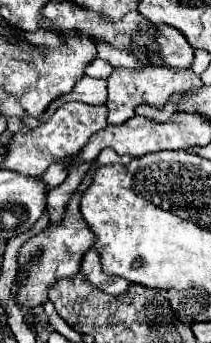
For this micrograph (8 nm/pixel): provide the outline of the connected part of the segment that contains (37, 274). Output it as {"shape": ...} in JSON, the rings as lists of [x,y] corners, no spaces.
{"shape":[[[104,149],[104,151],[96,157],[96,161],[90,165],[90,171],[88,171],[86,177],[82,179],[82,183],[80,183],[80,187],[76,189],[76,193],[70,197],[70,203],[68,203],[68,209],[66,209],[66,215],[64,215],[62,223],[56,225],[56,227],[44,229],[40,235],[36,235],[36,237],[32,237],[32,239],[28,239],[28,241],[24,243],[24,247],[22,247],[22,251],[20,251],[20,257],[18,257],[18,263],[20,263],[20,265],[24,265],[26,261],[30,261],[32,255],[34,255],[38,249],[42,251],[42,255],[36,257],[34,265],[32,265],[28,271],[22,271],[22,273],[20,273],[22,283],[18,285],[18,295],[16,295],[16,299],[18,299],[18,303],[20,303],[22,307],[26,307],[28,311],[32,311],[34,307],[42,305],[42,303],[48,299],[48,289],[50,289],[58,279],[62,279],[62,277],[72,277],[72,275],[76,275],[76,273],[80,271],[80,259],[82,259],[84,253],[94,245],[94,239],[96,239],[96,235],[92,233],[92,229],[90,229],[90,227],[84,223],[84,219],[82,219],[80,199],[82,199],[84,191],[90,187],[92,177],[94,177],[94,173],[96,173],[98,167],[114,165],[114,163],[118,163],[118,165],[128,165],[132,159],[134,159],[132,155],[118,155],[116,151]]]}

